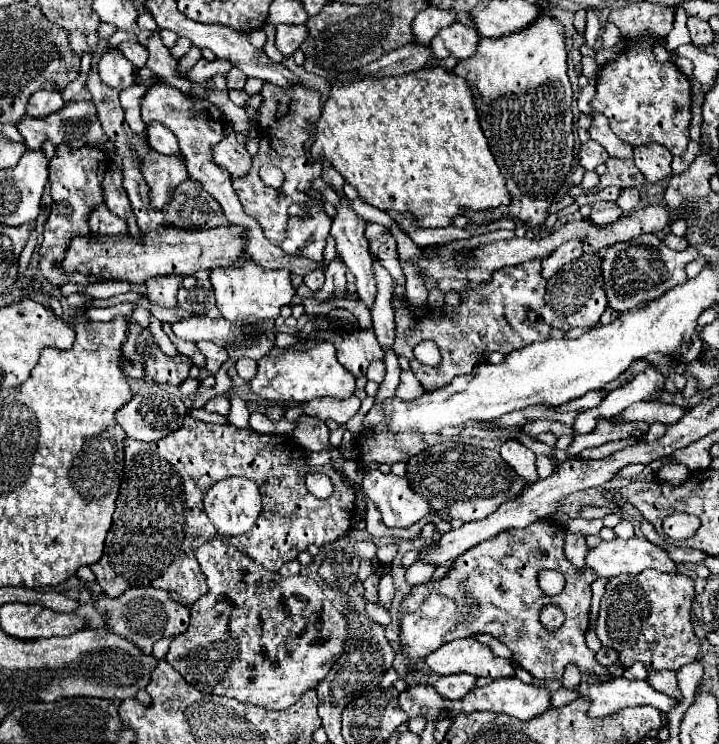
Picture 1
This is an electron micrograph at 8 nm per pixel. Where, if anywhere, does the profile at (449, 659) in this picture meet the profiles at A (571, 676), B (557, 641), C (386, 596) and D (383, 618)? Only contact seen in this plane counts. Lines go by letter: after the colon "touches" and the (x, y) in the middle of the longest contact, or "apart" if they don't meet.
A: apart
B: touches (446, 643)
C: apart
D: apart

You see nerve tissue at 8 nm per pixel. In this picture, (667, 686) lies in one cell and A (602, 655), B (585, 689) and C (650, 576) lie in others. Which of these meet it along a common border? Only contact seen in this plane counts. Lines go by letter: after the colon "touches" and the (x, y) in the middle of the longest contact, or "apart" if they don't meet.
A: apart
B: touches (660, 691)
C: touches (662, 669)

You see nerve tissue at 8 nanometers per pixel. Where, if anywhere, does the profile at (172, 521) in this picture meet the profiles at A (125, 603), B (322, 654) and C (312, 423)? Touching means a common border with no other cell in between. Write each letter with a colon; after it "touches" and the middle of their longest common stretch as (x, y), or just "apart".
A: touches (152, 588)
B: touches (234, 546)
C: touches (299, 443)

